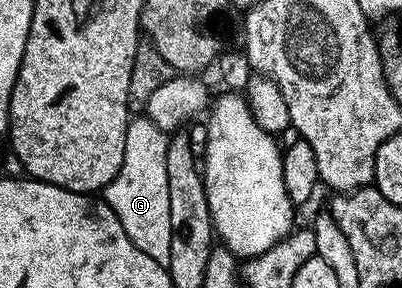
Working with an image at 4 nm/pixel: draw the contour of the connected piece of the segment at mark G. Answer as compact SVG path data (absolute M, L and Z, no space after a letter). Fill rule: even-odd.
M136 115L128 122L126 131L126 151L122 155L122 167L118 175L102 191L102 200L110 206L114 215L118 215L118 223L122 223L122 231L130 235L134 247L138 247L150 259L167 266L170 259L170 195L166 188L166 151L169 134L162 132L146 115Z

